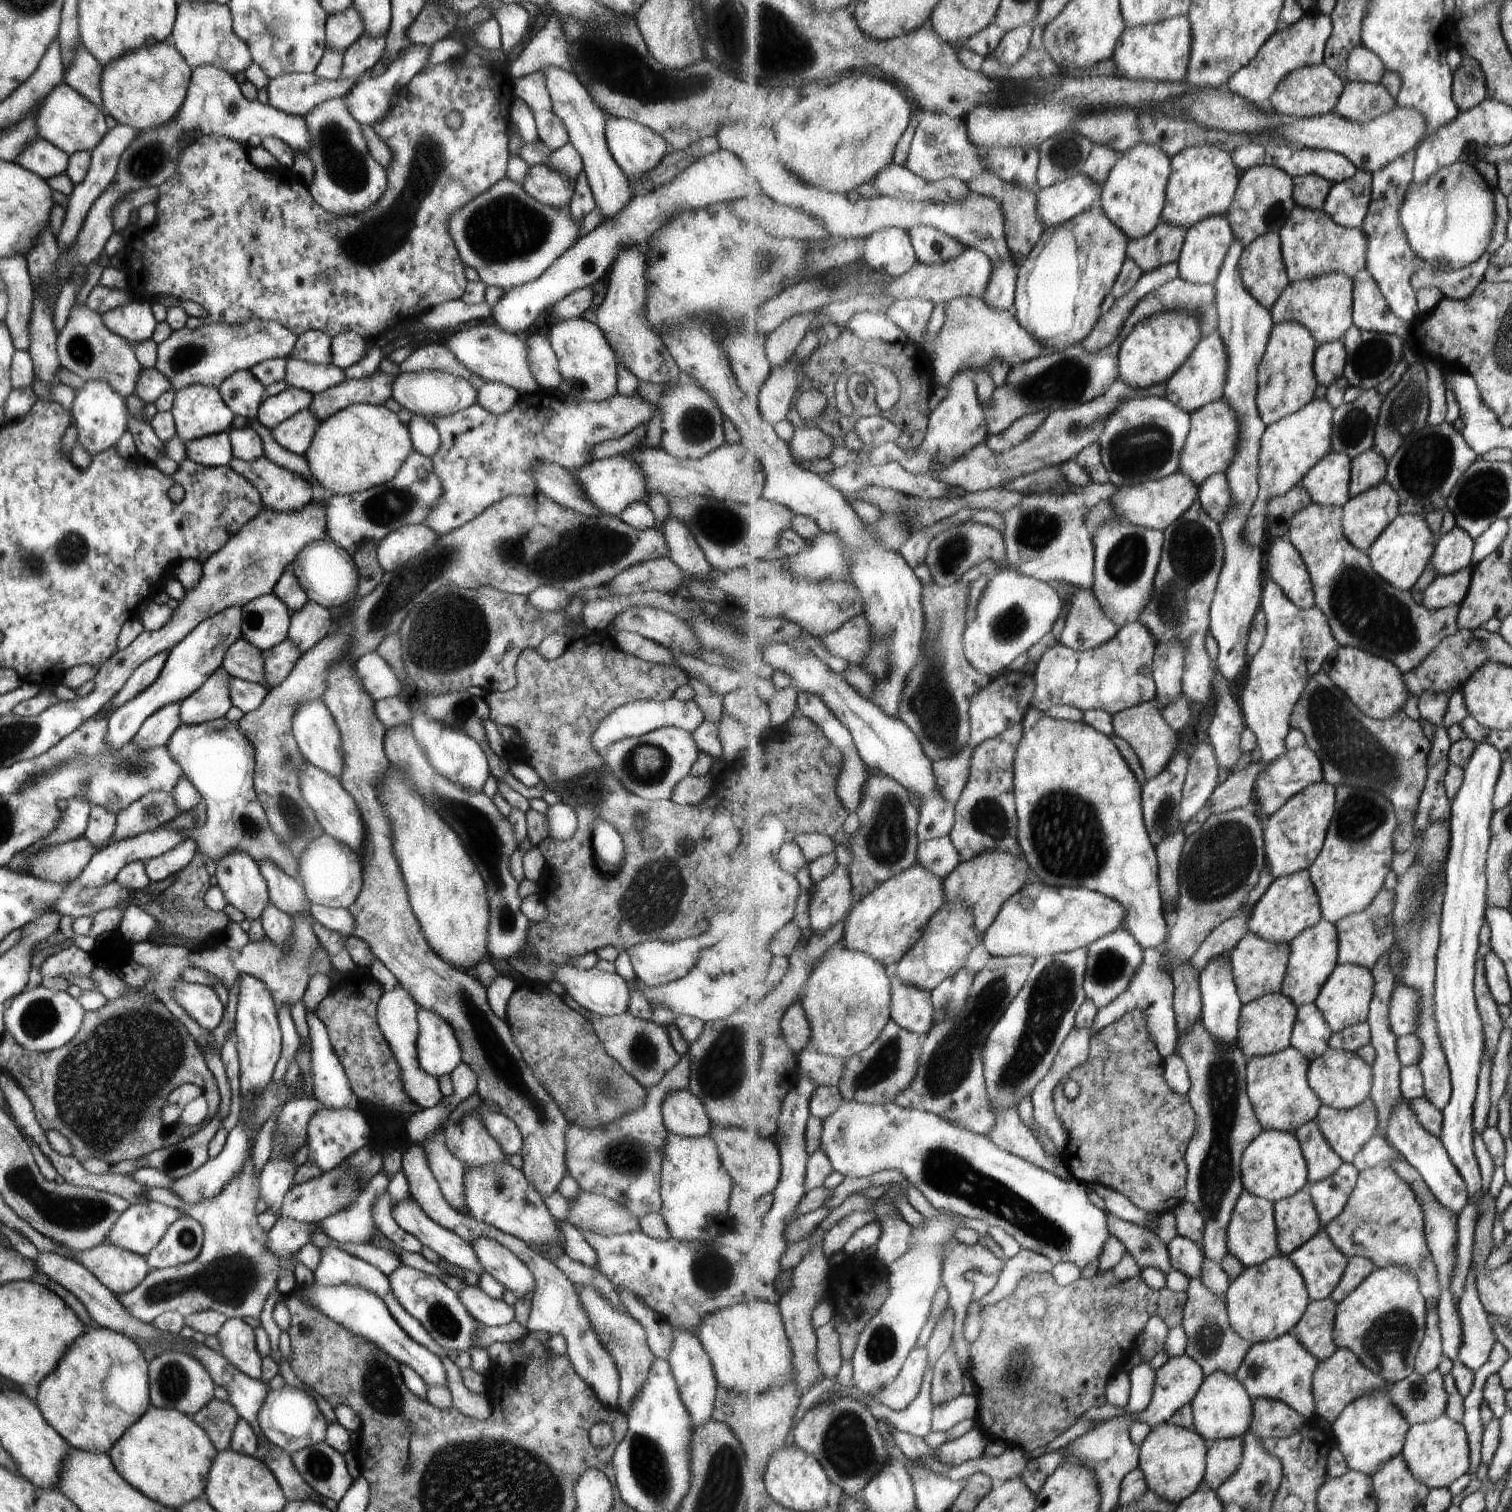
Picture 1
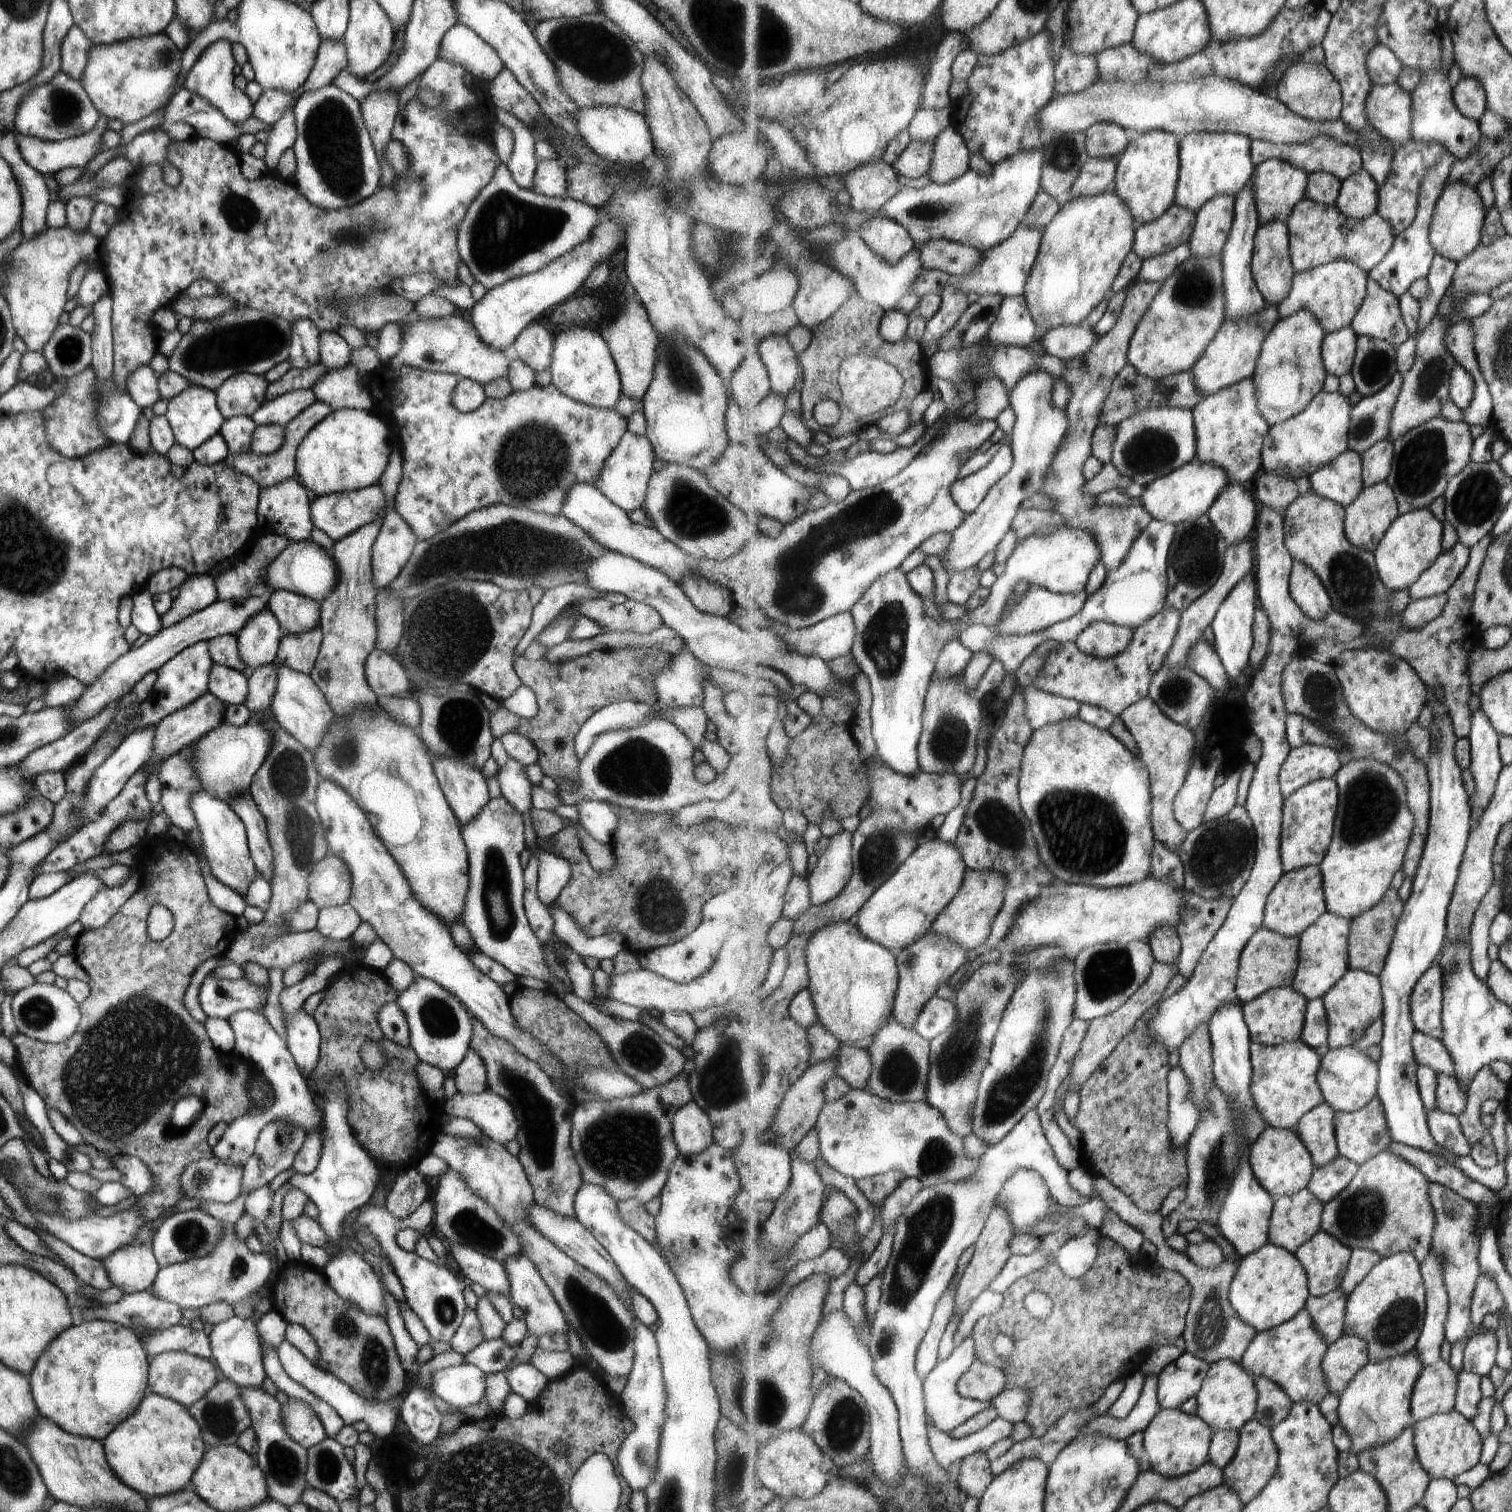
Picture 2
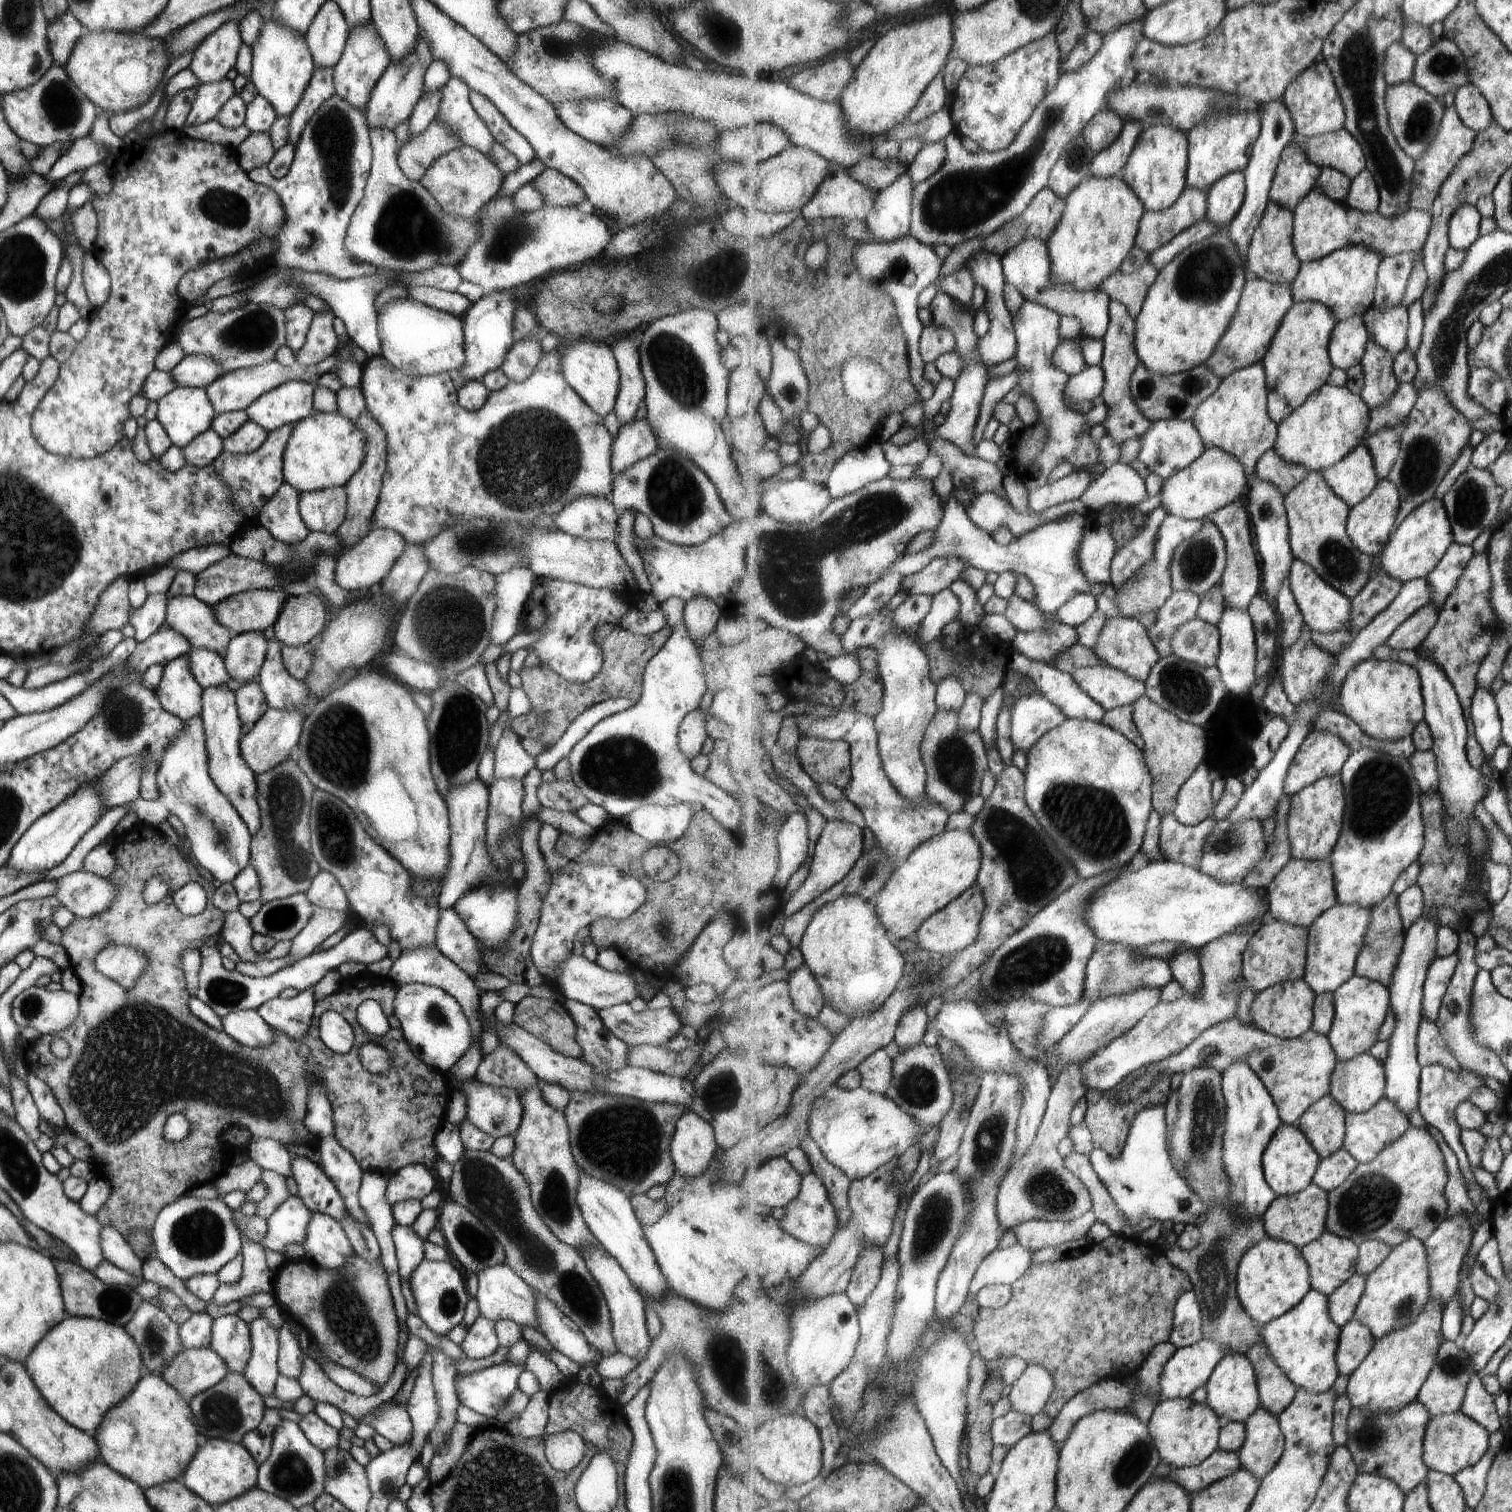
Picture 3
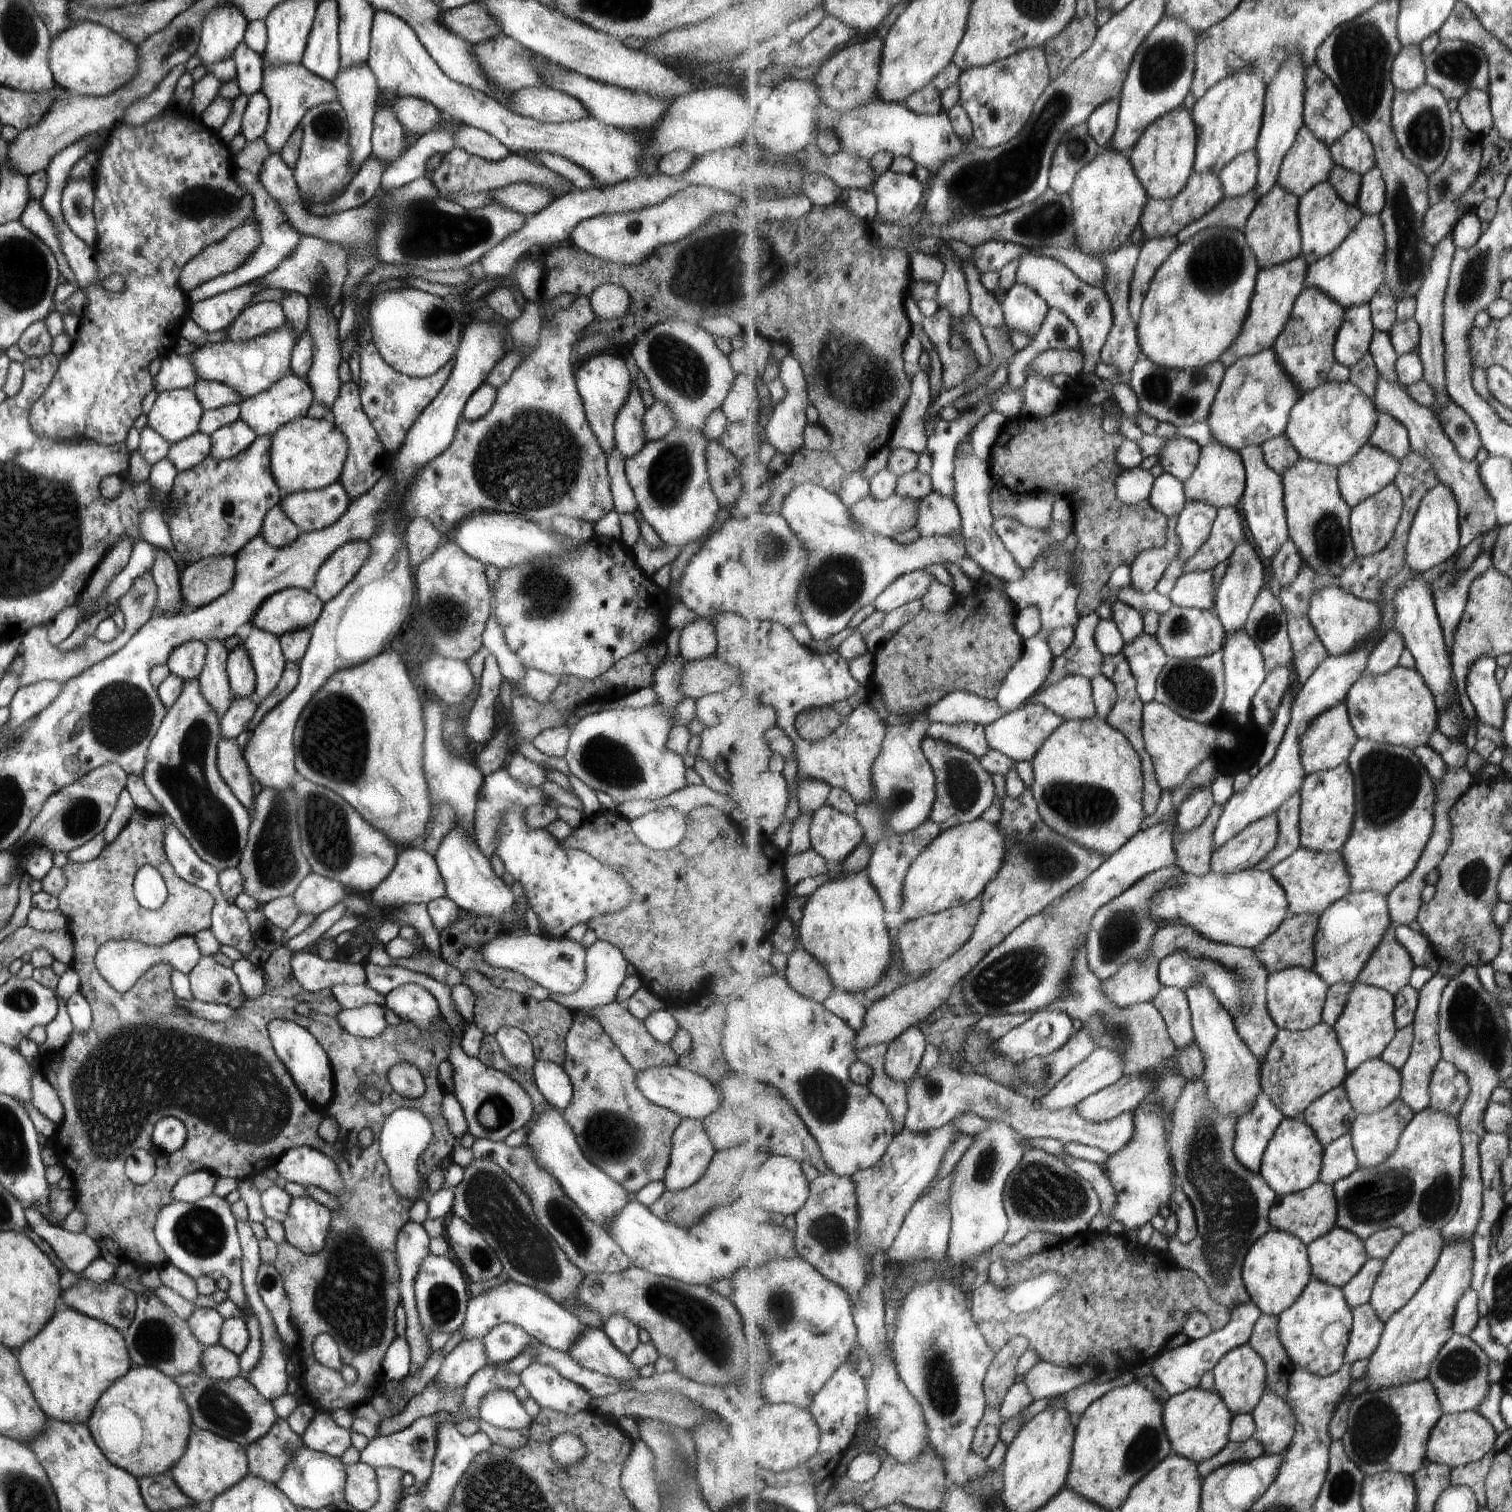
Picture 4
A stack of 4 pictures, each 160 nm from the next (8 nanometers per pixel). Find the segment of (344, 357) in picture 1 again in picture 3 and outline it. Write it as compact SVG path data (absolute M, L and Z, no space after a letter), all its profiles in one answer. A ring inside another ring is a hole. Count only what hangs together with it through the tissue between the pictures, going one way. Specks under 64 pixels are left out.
M329 312L315 313L310 322L305 342L298 348L294 359L303 366L314 365L330 357L339 340L331 327Z

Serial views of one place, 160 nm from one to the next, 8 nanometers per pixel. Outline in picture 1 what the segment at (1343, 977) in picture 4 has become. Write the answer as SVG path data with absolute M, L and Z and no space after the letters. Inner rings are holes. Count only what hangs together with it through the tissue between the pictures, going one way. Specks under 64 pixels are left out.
M1322 919L1319 924L1304 930L1292 942L1292 954L1288 962L1288 973L1285 975L1282 993L1290 998L1296 1007L1315 1003L1320 997L1325 983L1331 978L1332 972L1339 965L1340 940L1336 924Z

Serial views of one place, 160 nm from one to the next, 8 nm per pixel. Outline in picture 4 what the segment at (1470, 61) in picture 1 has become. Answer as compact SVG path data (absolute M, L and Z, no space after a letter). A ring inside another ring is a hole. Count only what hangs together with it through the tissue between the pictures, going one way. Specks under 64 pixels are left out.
M1471 89L1462 94L1457 109L1473 134L1484 137L1493 132L1492 98L1488 91Z

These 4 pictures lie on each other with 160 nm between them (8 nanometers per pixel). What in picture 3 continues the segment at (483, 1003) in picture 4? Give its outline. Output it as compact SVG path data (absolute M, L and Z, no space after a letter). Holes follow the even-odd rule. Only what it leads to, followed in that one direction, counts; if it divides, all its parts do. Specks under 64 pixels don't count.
M527 995L514 1004L512 1021L568 1057L579 1057L576 1026L562 1003Z

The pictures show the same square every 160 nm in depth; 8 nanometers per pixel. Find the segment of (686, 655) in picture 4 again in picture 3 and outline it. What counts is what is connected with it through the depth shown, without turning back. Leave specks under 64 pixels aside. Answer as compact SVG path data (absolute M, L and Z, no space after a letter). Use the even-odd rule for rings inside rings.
M695 595L692 599L684 601L682 617L685 628L698 646L698 642L714 630L720 610L707 597Z

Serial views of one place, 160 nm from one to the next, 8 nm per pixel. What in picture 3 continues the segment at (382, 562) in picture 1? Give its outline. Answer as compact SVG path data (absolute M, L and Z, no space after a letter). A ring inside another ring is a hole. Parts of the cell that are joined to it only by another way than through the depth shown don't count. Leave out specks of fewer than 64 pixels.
M371 529L349 550L334 558L334 582L345 590L374 589L404 551L406 540L391 529Z

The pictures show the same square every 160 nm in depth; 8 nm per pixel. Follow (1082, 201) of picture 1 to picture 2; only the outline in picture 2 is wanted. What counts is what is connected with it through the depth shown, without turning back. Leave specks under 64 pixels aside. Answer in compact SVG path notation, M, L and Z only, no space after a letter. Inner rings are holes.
M1120 156L1110 159L1094 159L1091 157L1081 169L1080 177L1072 186L1071 196L1062 203L1070 203L1080 197L1092 197L1112 189L1117 176L1117 165Z

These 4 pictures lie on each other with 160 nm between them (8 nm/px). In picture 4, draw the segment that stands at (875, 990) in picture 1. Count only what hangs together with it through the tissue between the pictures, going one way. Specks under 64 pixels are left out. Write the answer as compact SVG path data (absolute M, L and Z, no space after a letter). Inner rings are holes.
M867 870L851 876L827 874L827 880L808 898L798 924L803 948L828 970L835 987L851 994L874 989L891 962L889 930L883 922L886 908Z

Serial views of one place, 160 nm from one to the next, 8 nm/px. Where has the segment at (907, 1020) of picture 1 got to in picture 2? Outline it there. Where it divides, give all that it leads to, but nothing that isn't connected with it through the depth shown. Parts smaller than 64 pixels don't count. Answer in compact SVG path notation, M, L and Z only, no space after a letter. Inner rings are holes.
M935 995L920 1010L914 1029L931 1042L953 1026L958 1019L957 1013L955 1001L943 1000Z

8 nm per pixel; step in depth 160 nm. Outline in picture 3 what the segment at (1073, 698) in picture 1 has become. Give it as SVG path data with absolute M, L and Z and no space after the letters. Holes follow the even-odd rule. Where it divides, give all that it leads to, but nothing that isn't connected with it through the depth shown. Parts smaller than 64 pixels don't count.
M1174 591L1171 598L1158 610L1156 623L1148 628L1148 633L1161 659L1174 654L1174 634L1181 625L1198 618L1201 601L1201 596L1193 591ZM1111 665L1083 667L1071 676L1106 711L1133 705L1146 694L1144 682Z

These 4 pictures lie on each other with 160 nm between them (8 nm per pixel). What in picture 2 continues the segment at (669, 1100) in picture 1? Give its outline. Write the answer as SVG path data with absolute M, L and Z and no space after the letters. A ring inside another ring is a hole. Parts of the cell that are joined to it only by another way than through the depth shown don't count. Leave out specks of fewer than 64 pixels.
M693 1100L674 1112L671 1128L671 1138L682 1155L697 1154L712 1141L711 1121Z

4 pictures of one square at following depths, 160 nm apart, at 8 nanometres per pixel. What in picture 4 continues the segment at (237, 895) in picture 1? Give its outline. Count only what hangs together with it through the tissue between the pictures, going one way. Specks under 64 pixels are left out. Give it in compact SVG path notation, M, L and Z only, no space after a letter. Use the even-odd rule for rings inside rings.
M185 679L181 694L167 709L147 747L140 778L195 854L213 868L223 870L236 867L240 861L250 820L246 808L219 776L216 765L219 737L219 720L200 693L198 680Z

